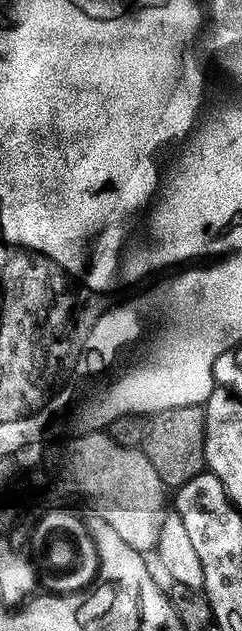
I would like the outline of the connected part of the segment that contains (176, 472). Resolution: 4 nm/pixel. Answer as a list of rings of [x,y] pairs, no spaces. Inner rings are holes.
[[[201,405],[174,406],[170,410],[155,413],[149,419],[142,455],[156,471],[156,477],[165,489],[177,490],[199,472],[205,471],[204,447],[206,446],[206,418]]]

